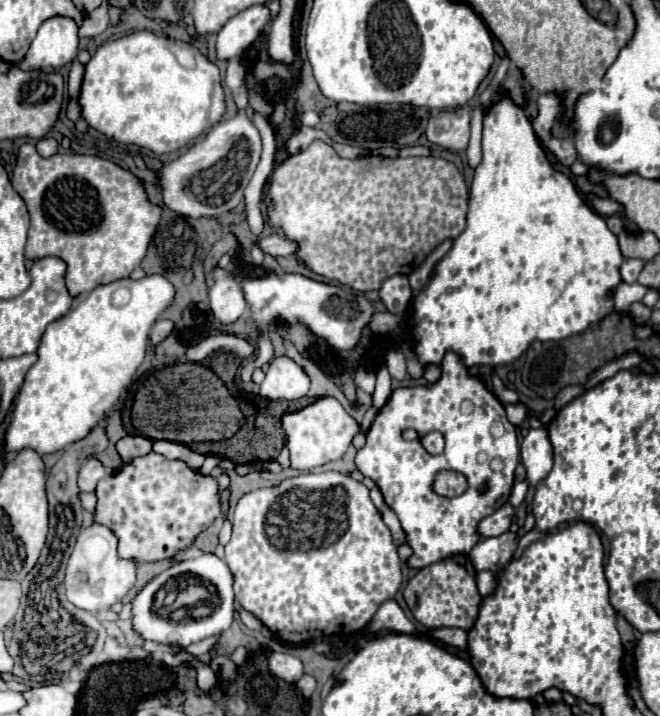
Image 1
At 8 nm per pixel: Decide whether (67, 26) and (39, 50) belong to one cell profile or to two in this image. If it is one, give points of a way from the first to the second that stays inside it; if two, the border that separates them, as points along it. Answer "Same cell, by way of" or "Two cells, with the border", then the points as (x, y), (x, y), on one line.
Same cell, by way of (57, 45)

